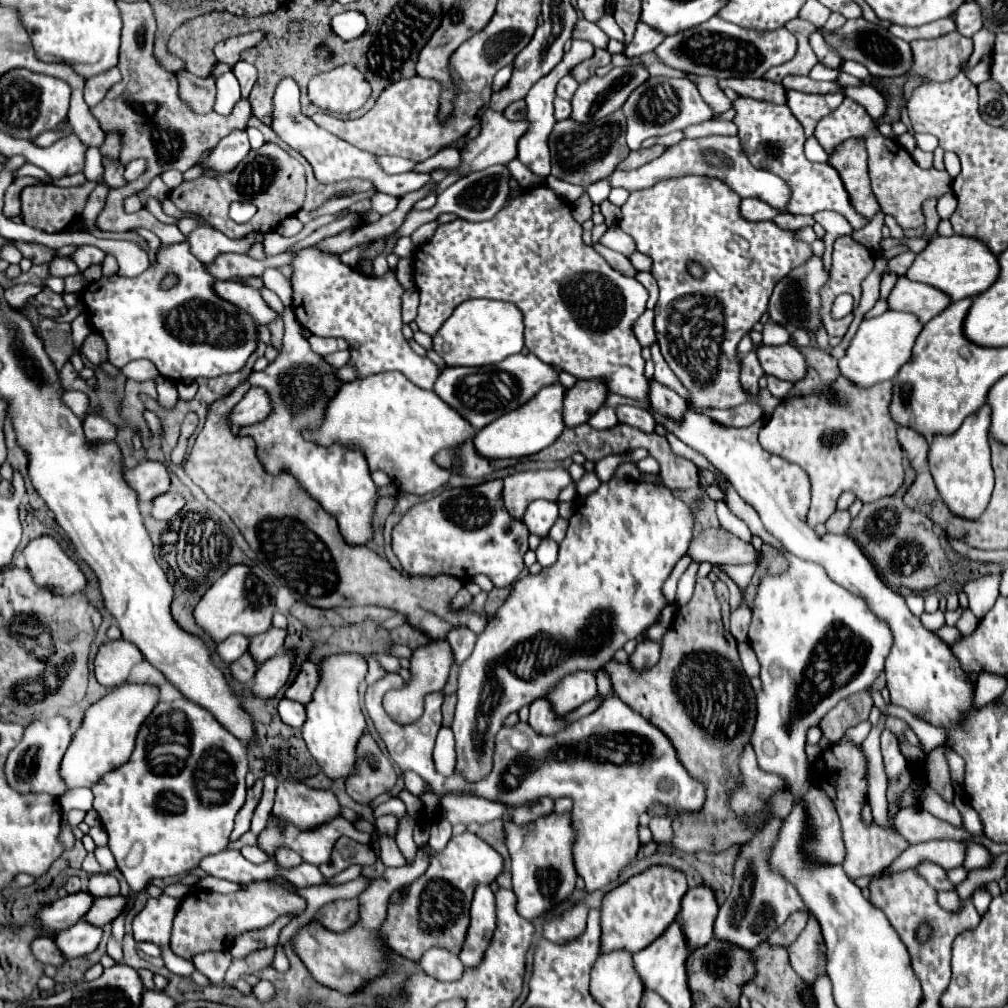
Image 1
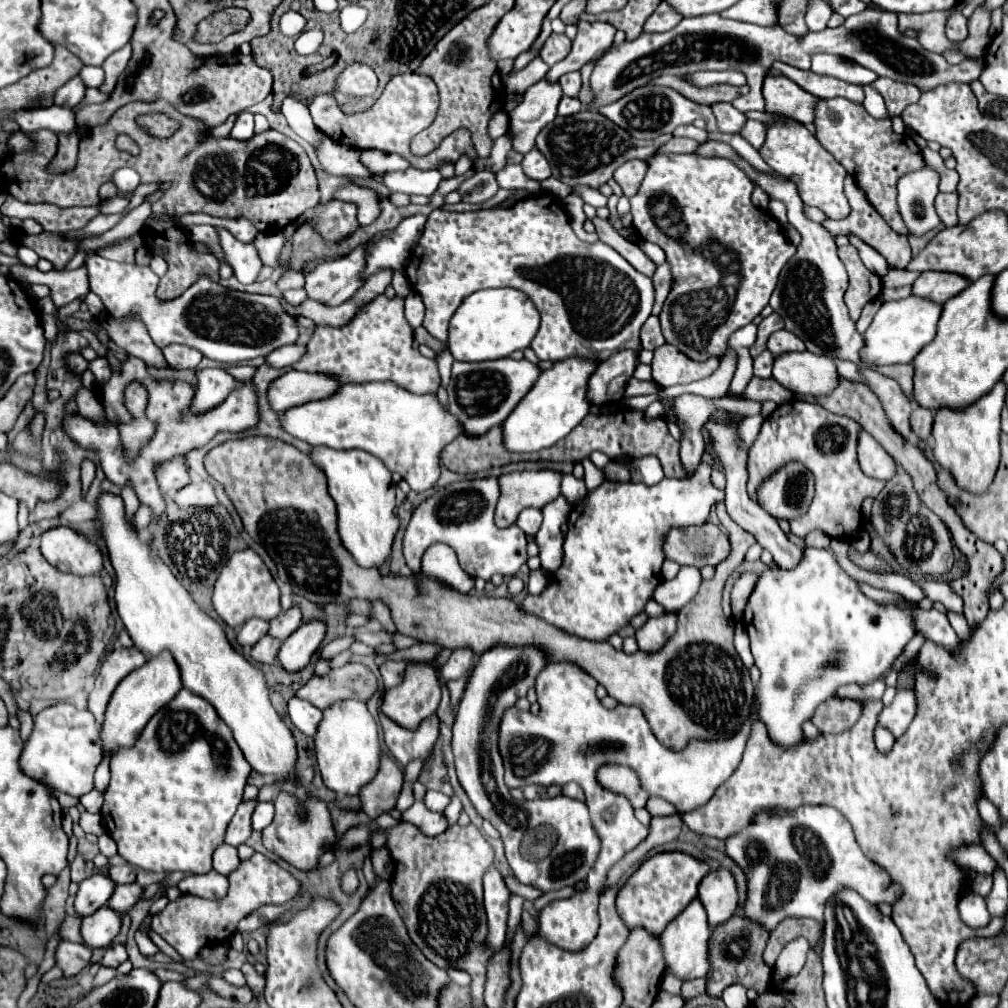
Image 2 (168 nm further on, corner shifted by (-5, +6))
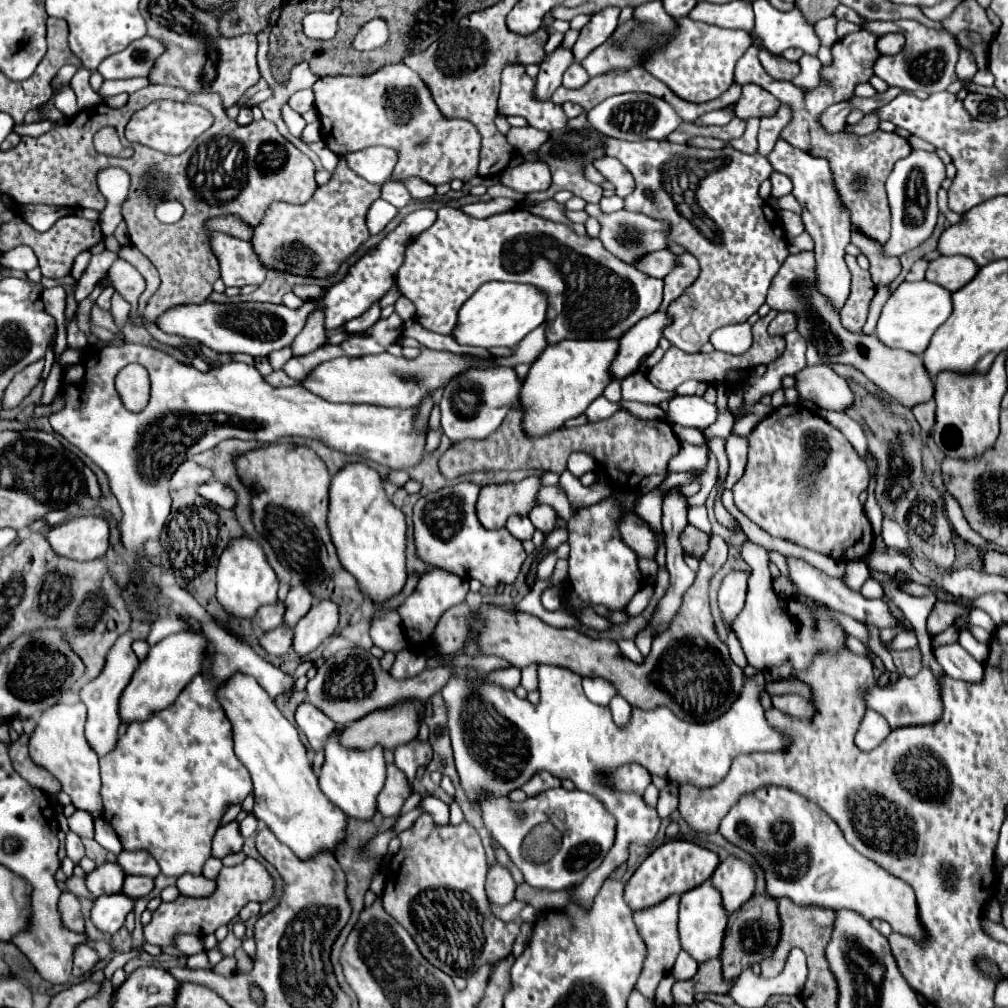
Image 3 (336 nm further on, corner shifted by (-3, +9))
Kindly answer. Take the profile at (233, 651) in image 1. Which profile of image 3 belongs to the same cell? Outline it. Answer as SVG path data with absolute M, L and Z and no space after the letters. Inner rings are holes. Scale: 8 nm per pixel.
M278 601L276 605L264 605L258 609L252 625L260 627L262 631L270 631L282 625L282 615L284 615L284 603Z

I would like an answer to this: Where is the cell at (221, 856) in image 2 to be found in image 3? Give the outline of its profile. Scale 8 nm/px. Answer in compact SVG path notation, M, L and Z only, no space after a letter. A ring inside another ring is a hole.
M210 857L210 859L204 863L202 875L204 875L204 877L210 877L210 879L216 879L218 873L220 873L220 869L222 869L222 861L216 859L216 857Z

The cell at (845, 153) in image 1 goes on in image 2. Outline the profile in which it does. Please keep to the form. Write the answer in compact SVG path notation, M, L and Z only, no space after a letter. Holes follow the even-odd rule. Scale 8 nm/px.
M846 176L846 196L848 196L850 206L852 206L850 216L844 218L844 220L824 220L824 222L820 222L820 224L830 232L832 238L836 238L836 236L850 236L850 234L858 236L858 238L864 240L868 246L872 246L876 252L880 252L880 254L886 258L886 262L888 262L890 268L894 268L894 270L906 268L906 264L908 264L910 258L912 258L908 238L896 234L896 232L878 216L878 212L874 212L874 208L870 208L870 204L866 204L866 196L862 196L862 190L858 188L858 184L854 184L854 182L850 180L850 176Z

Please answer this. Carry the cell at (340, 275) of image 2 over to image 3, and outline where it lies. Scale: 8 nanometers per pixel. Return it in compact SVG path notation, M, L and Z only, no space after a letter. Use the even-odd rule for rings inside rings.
M322 289L322 295L318 299L314 299L314 303L318 307L310 313L310 317L308 317L302 333L292 343L294 355L306 355L306 353L318 349L318 347L322 347L326 343L326 333L324 333L324 307L322 307L324 293L326 293L326 289Z

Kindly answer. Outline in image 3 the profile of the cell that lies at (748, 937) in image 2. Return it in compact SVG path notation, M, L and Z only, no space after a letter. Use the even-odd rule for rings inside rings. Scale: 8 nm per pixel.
M766 895L752 897L728 917L728 933L724 935L724 949L720 953L722 975L726 981L738 977L744 969L752 967L756 961L762 961L768 955L772 955L780 937L780 919L778 919L776 905L778 903L772 897Z

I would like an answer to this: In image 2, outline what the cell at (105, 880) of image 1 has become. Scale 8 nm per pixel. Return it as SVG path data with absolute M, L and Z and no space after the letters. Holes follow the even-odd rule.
M120 864L120 866L112 866L110 868L110 878L116 882L116 884L126 884L126 882L134 882L136 880L136 872L130 864Z

